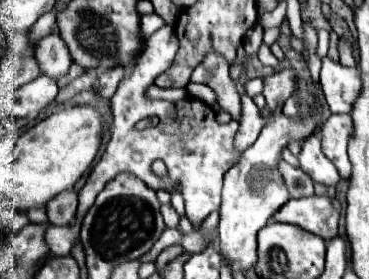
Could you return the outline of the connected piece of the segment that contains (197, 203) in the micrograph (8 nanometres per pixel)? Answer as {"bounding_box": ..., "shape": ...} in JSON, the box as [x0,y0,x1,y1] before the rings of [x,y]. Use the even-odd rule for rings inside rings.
{"bounding_box":[45,26,239,256],"shape":[[[163,26],[155,34],[147,38],[147,44],[129,74],[125,74],[115,96],[111,98],[111,124],[109,132],[111,138],[101,160],[93,166],[85,186],[79,190],[79,208],[77,220],[67,228],[49,226],[45,232],[45,242],[49,246],[49,256],[67,256],[73,244],[79,240],[79,226],[81,218],[95,202],[95,196],[103,190],[103,186],[117,176],[119,172],[131,172],[139,176],[149,188],[153,190],[179,190],[185,200],[185,210],[191,222],[203,222],[211,212],[219,210],[221,204],[221,180],[223,174],[237,162],[239,152],[235,150],[235,134],[239,124],[231,120],[229,124],[219,124],[215,120],[215,112],[203,100],[195,96],[187,96],[177,102],[163,102],[155,100],[149,102],[145,98],[147,86],[154,83],[157,76],[165,72],[174,61],[179,48],[175,29]],[[157,116],[161,122],[157,128],[137,132],[135,124],[143,118]],[[163,160],[167,164],[167,178],[157,178],[151,172],[151,162]]]}

